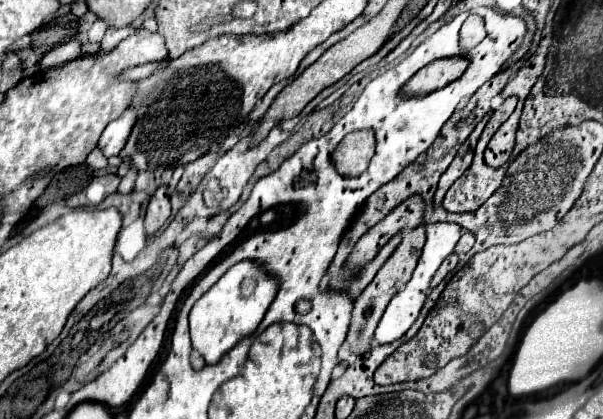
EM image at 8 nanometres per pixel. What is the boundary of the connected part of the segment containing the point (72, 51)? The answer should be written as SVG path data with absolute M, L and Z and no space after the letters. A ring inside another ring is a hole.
M71 40L67 44L61 44L61 46L49 50L39 60L39 66L41 68L55 68L55 66L67 64L67 62L71 62L71 60L75 60L79 56L79 50L81 50L81 40Z

